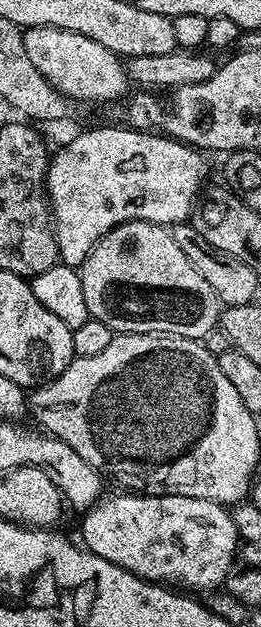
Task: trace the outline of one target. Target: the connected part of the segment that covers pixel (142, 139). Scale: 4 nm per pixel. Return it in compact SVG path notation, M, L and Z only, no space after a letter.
M127 125L95 127L92 131L73 136L56 155L54 152L50 156L47 164L45 198L51 204L60 260L69 267L82 267L93 245L97 245L100 237L112 231L118 223L134 219L164 225L188 222L197 206L195 194L207 175L207 163L203 159L206 159L204 152L190 143L180 143L162 133L140 131Z

